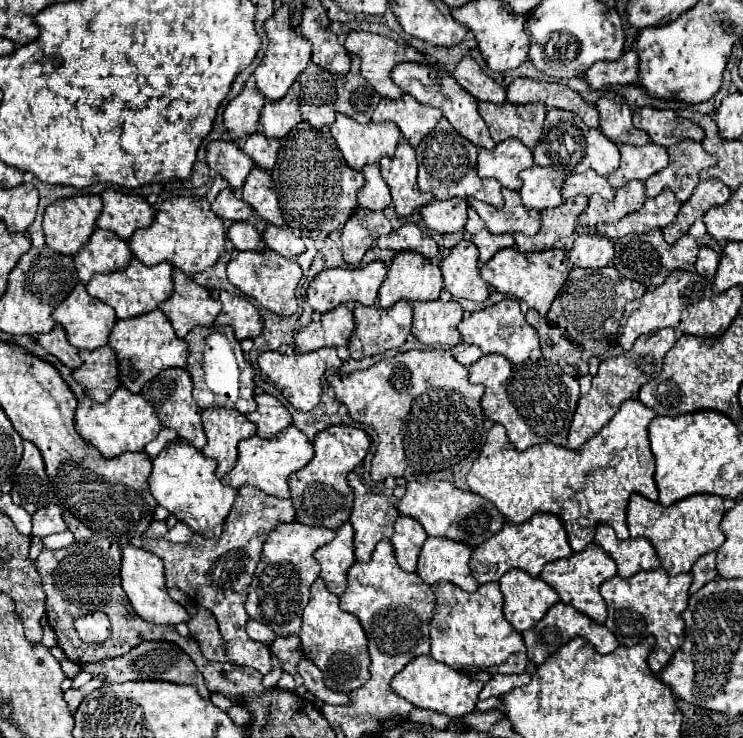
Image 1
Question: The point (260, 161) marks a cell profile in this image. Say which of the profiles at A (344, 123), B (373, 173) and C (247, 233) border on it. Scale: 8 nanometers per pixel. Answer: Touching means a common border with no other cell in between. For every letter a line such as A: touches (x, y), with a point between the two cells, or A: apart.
A: apart
B: apart
C: apart

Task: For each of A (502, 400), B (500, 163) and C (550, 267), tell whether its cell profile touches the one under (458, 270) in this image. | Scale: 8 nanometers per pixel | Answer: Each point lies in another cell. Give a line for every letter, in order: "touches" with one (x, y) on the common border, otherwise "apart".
A: apart
B: apart
C: touches (482, 278)

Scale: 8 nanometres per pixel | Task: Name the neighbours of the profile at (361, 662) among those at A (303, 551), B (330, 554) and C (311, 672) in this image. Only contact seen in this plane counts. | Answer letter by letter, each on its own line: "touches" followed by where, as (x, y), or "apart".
A: touches (306, 605)
B: touches (327, 588)
C: touches (322, 676)

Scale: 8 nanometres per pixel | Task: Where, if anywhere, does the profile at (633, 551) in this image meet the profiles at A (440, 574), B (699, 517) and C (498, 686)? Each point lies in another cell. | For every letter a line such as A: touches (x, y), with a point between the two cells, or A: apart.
A: apart
B: touches (650, 544)
C: apart

